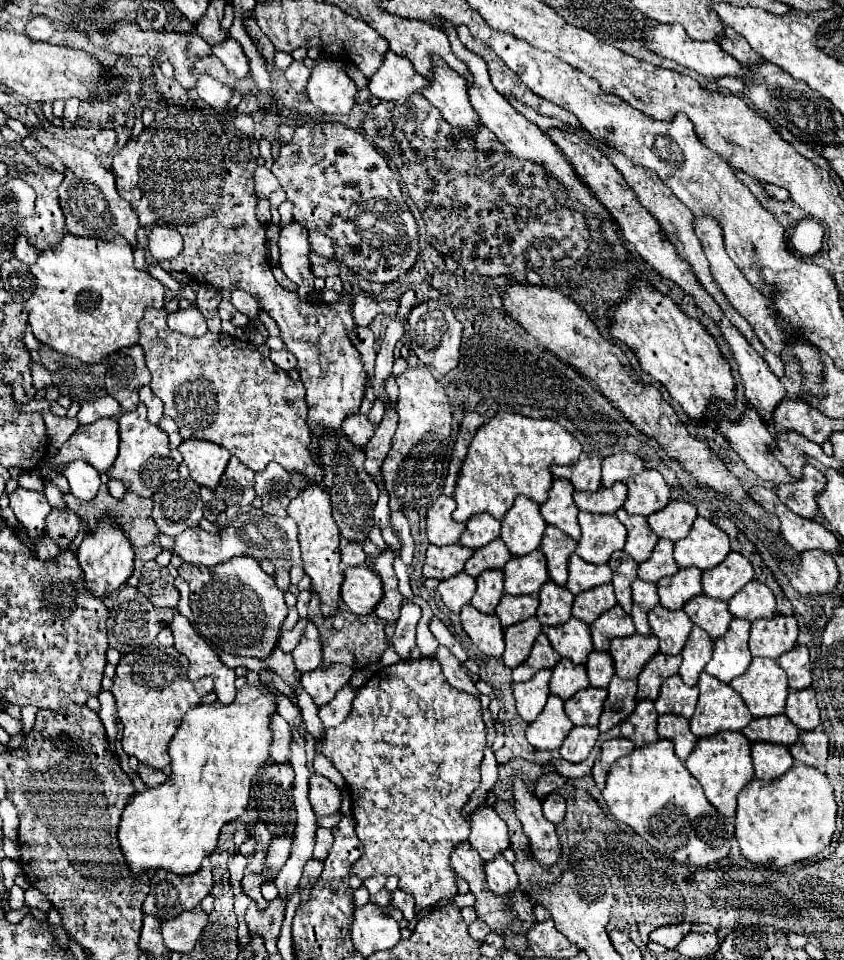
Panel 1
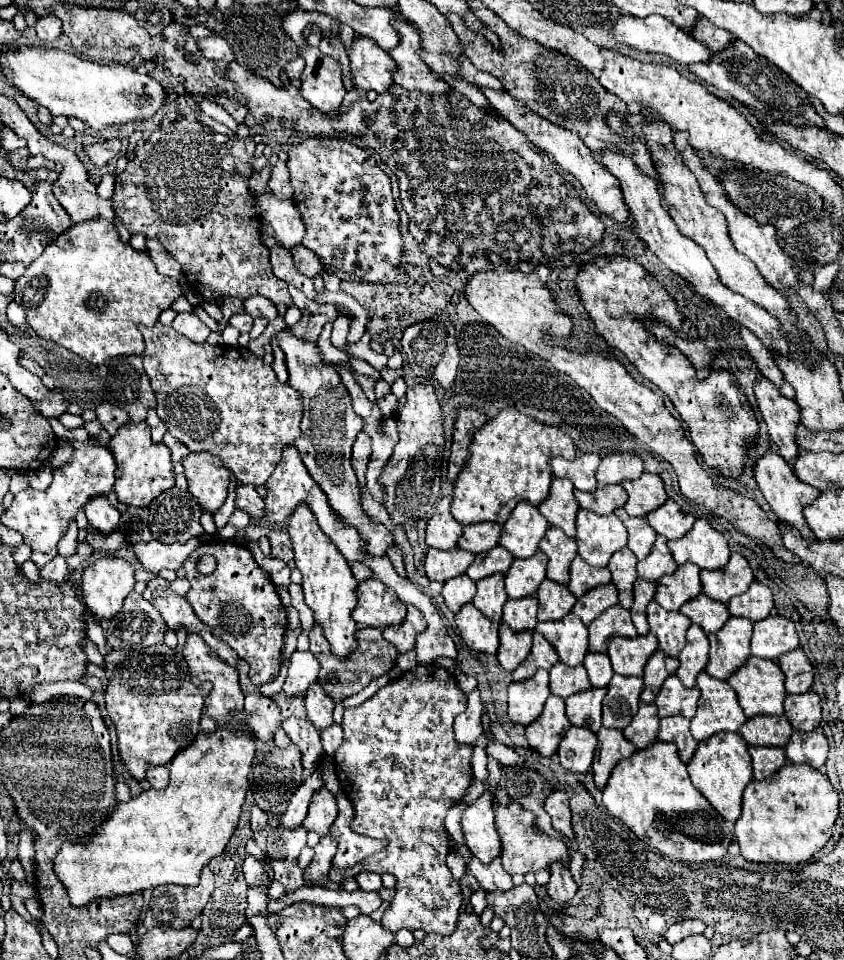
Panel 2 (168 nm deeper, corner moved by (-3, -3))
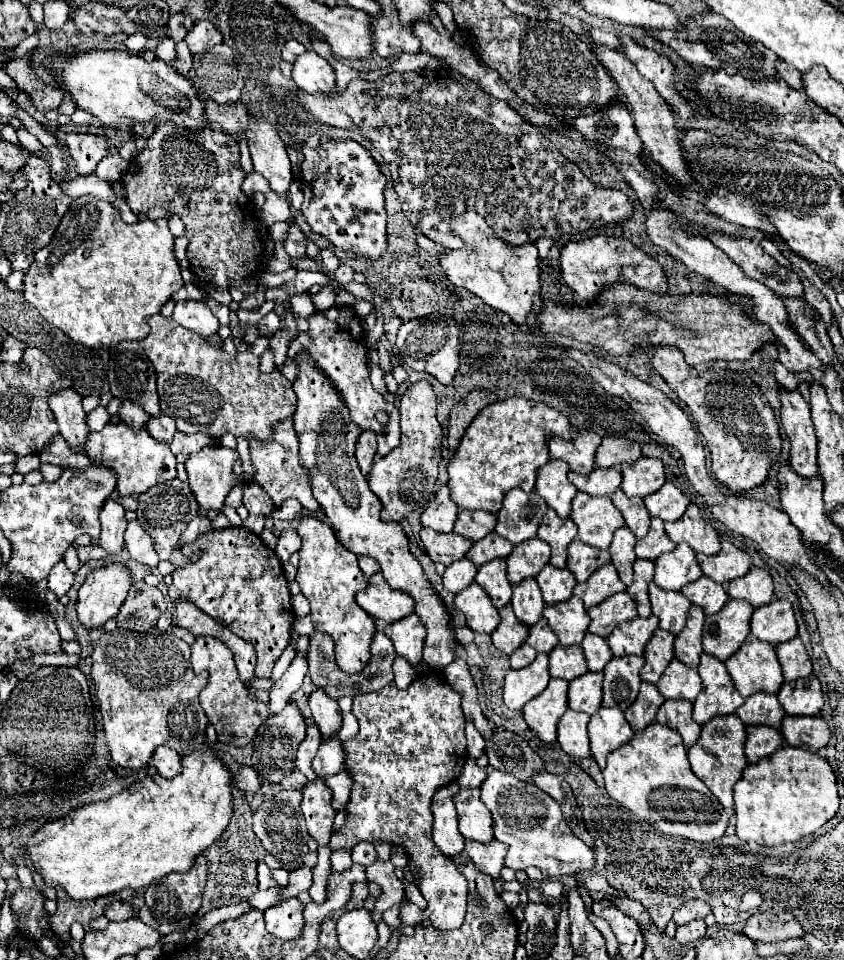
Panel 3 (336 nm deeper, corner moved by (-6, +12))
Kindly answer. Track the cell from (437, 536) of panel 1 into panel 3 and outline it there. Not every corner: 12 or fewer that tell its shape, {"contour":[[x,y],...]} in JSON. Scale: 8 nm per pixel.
{"contour":[[448,486],[424,510],[422,526],[452,532],[458,506]]}

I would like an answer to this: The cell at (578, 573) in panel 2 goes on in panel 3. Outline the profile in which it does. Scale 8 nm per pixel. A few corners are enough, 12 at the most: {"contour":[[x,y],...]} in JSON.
{"contour":[[580,540],[568,546],[568,570],[586,582],[610,564],[610,552]]}

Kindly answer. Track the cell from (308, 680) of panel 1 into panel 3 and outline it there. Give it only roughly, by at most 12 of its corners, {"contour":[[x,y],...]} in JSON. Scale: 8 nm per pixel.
{"contour":[[314,690],[308,698],[322,738],[336,736],[342,726],[338,702]]}

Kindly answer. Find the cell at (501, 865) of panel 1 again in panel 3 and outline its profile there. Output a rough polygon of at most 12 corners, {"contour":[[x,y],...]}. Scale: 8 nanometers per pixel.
{"contour":[[466,840],[464,852],[480,872],[500,878],[506,844]]}

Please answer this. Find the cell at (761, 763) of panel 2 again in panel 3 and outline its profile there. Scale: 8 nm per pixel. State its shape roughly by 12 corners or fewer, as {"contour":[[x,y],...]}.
{"contour":[[746,728],[750,764],[784,746],[776,728]]}

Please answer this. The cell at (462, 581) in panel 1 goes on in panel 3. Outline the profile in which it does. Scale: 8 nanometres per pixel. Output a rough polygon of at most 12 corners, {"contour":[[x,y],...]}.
{"contour":[[468,558],[452,562],[444,588],[452,594],[474,582],[478,568]]}

